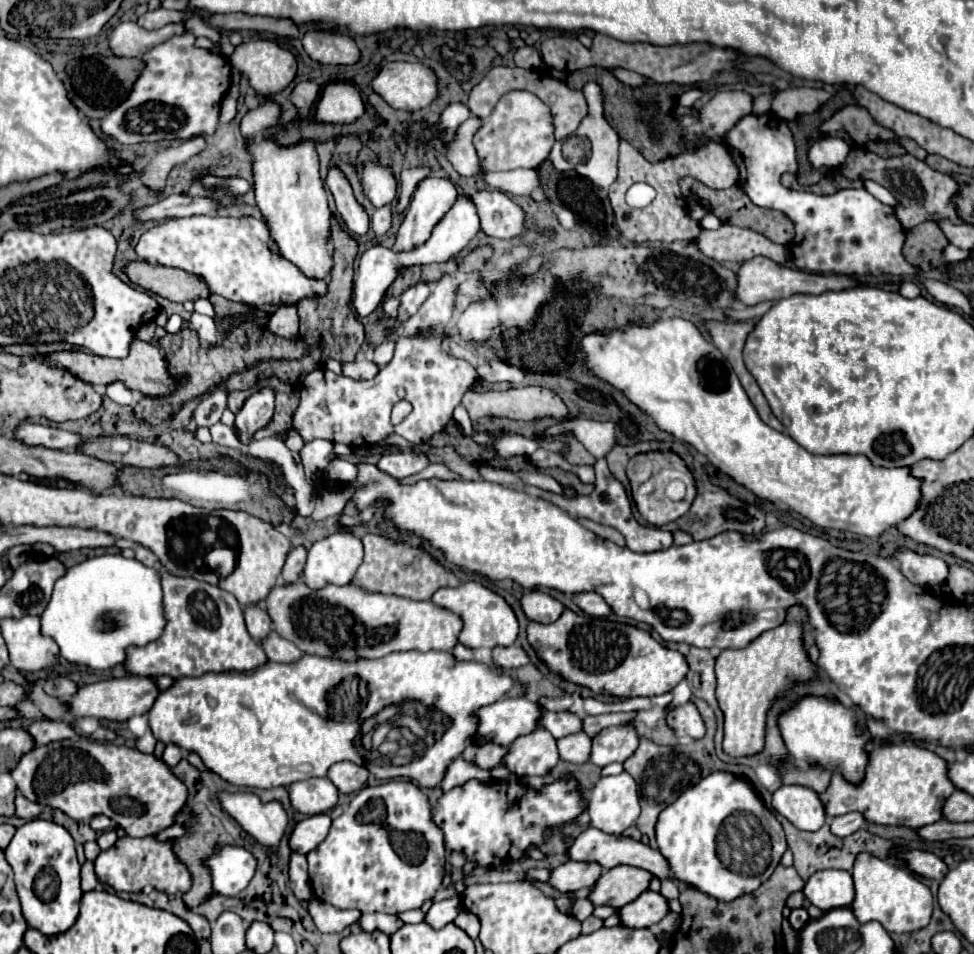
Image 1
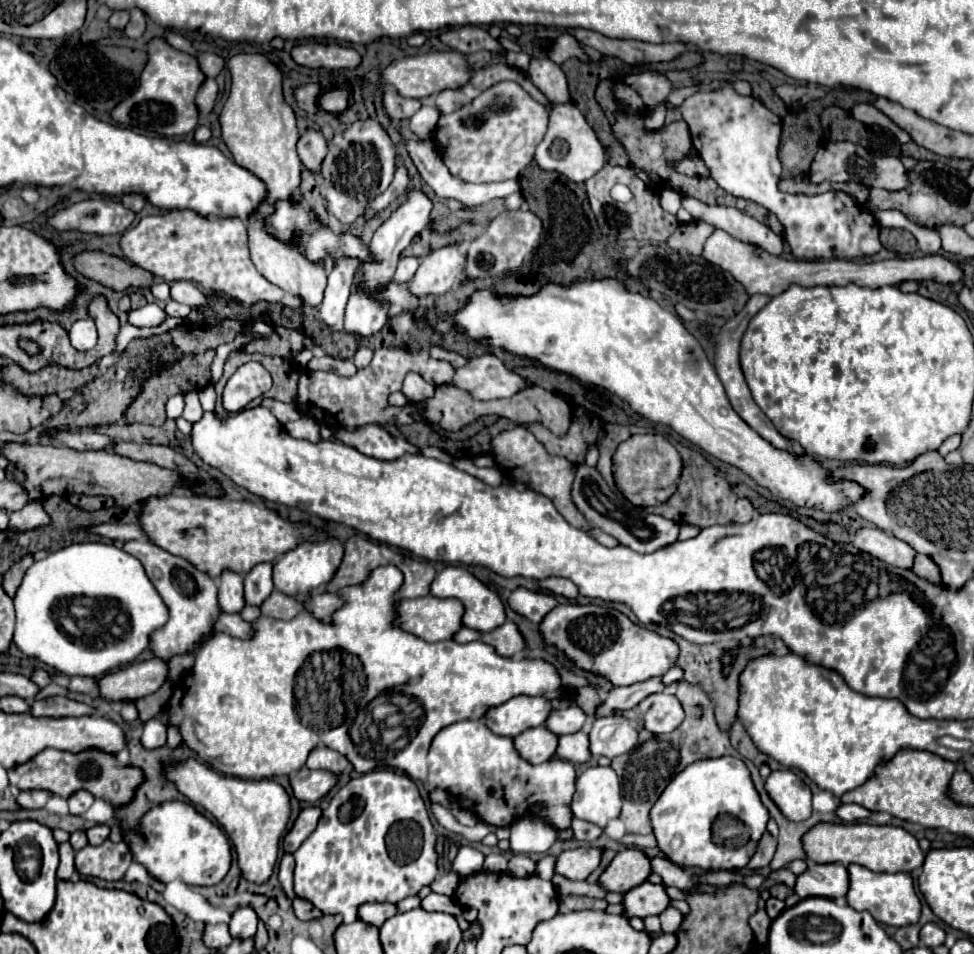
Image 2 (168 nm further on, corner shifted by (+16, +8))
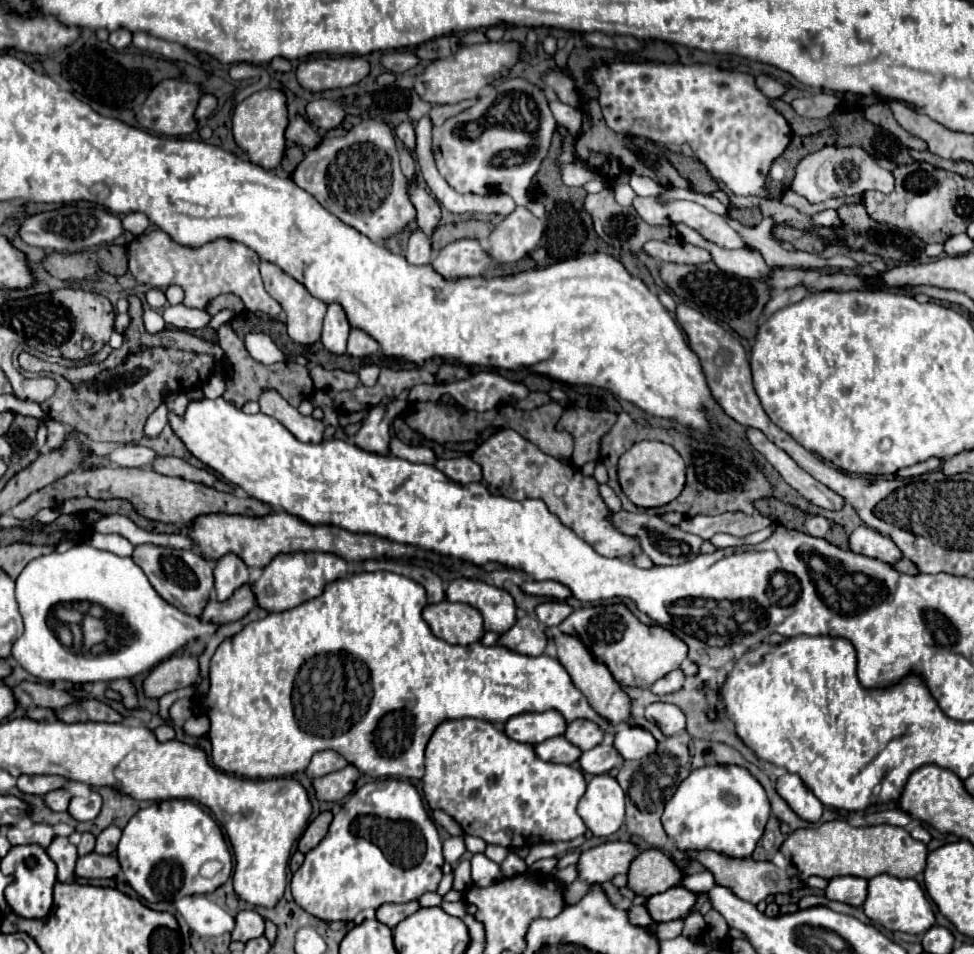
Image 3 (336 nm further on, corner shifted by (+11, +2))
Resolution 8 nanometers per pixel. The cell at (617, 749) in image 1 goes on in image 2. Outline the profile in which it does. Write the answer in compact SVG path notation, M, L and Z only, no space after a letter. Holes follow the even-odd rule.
M624 716L598 718L590 730L590 750L594 756L614 758L636 746L638 730Z

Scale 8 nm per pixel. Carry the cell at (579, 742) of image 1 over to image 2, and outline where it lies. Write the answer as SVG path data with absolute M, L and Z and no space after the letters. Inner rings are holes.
M580 730L576 734L560 736L556 756L562 760L568 760L572 764L590 762L594 756L592 756L592 752L588 752L588 730Z

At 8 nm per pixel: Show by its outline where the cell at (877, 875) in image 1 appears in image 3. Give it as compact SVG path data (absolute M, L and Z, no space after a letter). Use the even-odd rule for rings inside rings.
M879 874L879 876L869 878L867 898L865 898L861 908L869 920L881 924L889 932L921 934L921 932L927 932L935 922L931 904L925 898L921 886L915 880L899 880L899 878L893 878L889 874Z

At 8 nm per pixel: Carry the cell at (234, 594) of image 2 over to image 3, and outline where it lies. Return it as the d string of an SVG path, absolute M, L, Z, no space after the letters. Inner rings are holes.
M227 554L225 558L217 560L215 592L217 592L219 602L229 600L233 596L233 592L237 588L241 588L245 582L249 582L249 570L241 562L241 558L237 558L235 554Z

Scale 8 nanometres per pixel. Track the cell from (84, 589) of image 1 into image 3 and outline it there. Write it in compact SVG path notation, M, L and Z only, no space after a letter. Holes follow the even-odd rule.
M89 544L73 546L63 554L53 552L31 560L17 578L15 596L25 622L25 632L13 642L13 658L29 674L47 682L67 680L83 684L133 678L137 674L149 672L161 660L173 656L187 642L209 638L219 628L215 622L187 616L165 602L155 592L143 570L133 562L133 558L121 558ZM61 602L91 602L115 614L127 616L125 630L129 634L133 632L135 640L107 640L89 652L77 652L73 646L57 642L59 634L51 620L59 620L57 606Z

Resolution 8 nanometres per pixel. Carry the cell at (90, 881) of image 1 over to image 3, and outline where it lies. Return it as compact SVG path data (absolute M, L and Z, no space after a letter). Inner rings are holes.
M57 836L51 846L47 848L47 854L57 864L57 880L59 882L73 882L75 880L75 862L77 862L77 848L67 840Z

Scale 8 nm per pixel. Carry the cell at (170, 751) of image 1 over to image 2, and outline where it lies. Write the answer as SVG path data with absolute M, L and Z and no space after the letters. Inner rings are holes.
M158 718L148 720L146 726L144 726L142 744L144 744L144 748L148 748L148 750L158 748L158 746L164 746L164 744L166 744L166 724L160 722Z

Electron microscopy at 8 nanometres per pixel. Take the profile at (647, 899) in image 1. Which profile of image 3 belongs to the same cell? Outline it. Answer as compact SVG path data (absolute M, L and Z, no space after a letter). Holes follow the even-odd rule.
M673 886L661 894L649 896L645 902L645 908L649 910L649 916L655 922L669 922L677 918L685 918L695 904L697 896L681 886Z

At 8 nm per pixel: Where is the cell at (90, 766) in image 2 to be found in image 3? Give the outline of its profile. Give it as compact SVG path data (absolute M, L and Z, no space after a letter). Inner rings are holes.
M19 776L17 778L17 788L25 794L47 794L51 790L65 788L67 778L63 776Z

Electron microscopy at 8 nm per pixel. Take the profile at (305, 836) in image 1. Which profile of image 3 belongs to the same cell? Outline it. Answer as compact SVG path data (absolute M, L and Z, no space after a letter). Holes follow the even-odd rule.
M321 812L321 814L307 826L305 834L303 834L303 836L299 838L299 842L297 842L299 852L305 854L305 852L309 852L313 846L319 844L319 840L327 834L327 828L329 828L331 818L333 818L331 812Z

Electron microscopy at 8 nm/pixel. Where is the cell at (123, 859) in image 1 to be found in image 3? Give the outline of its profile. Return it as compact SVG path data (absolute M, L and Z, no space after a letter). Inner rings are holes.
M91 852L91 854L85 854L77 860L77 868L75 868L75 874L79 878L87 878L87 880L93 880L93 878L115 878L117 874L121 872L121 864L115 856L101 856L97 852Z

